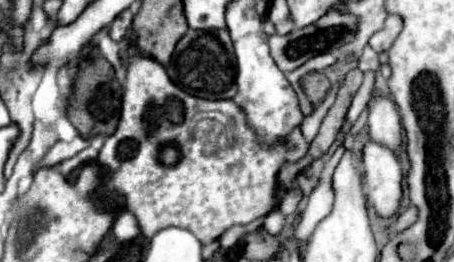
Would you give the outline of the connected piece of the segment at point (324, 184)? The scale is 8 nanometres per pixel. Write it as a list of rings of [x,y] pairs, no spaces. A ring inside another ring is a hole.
[[[344,133],[342,137],[342,143],[338,145],[338,149],[332,153],[332,157],[324,163],[324,169],[320,173],[320,179],[318,179],[318,185],[312,189],[312,193],[308,195],[308,205],[302,213],[302,219],[300,225],[296,227],[294,235],[292,235],[292,241],[300,241],[300,239],[306,239],[314,229],[316,225],[332,211],[332,203],[334,203],[334,191],[332,191],[332,173],[344,153],[344,139],[346,139],[348,133]]]

